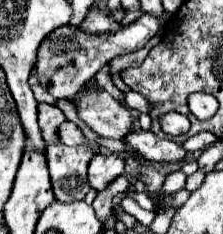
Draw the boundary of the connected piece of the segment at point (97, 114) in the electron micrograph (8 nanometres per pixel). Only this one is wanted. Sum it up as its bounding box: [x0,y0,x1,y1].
[77,89,133,141]

